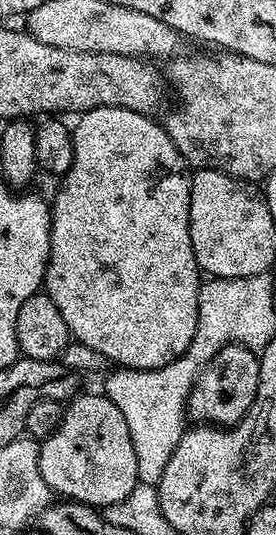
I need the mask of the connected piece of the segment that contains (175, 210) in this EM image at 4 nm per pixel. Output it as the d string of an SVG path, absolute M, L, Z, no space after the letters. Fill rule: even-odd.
M100 105L97 109L88 109L76 118L77 126L72 126L73 162L63 174L65 181L57 198L52 198L51 212L51 251L49 266L45 272L44 292L59 307L59 315L69 328L69 336L74 342L86 344L92 350L101 352L109 363L127 369L158 369L183 355L187 347L191 347L191 339L195 339L197 316L201 306L201 286L203 274L197 267L195 251L191 247L191 227L189 226L189 208L191 207L191 173L185 161L179 155L175 143L167 135L164 124L153 122L152 116L136 113L114 105Z

